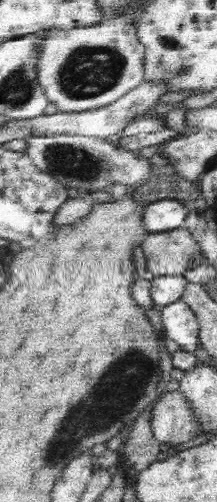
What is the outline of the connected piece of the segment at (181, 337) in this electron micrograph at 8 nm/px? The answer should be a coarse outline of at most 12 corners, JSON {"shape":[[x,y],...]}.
{"shape":[[182,300],[160,310],[165,336],[196,353],[199,326]]}

